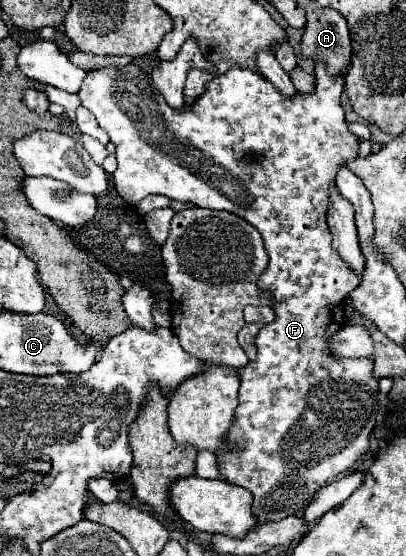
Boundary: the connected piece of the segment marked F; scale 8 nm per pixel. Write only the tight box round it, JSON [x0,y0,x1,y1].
[78,62,380,522]

